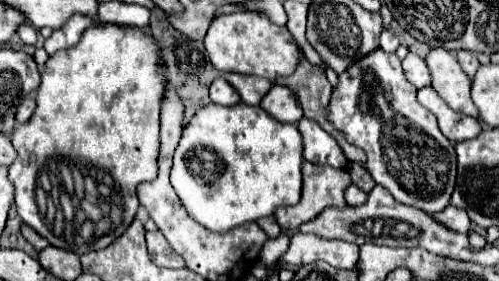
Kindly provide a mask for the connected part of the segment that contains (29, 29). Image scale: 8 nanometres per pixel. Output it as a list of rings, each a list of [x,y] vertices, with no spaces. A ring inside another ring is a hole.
[[[31,24],[22,25],[18,29],[18,36],[28,45],[34,45],[37,42],[37,31]]]

